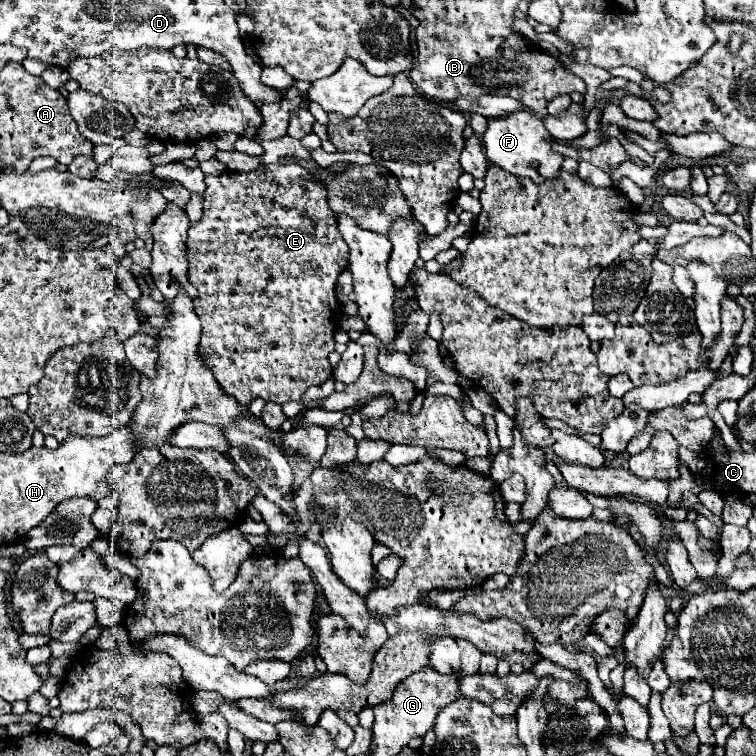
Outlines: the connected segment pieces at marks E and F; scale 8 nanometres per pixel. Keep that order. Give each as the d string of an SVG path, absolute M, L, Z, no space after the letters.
M266 164L266 166L260 166L258 170L248 173L226 172L220 176L206 176L208 190L204 192L202 220L198 224L194 224L192 228L188 228L188 240L186 240L189 262L188 280L198 288L198 298L210 296L210 302L212 302L212 304L204 304L204 308L200 308L200 312L196 312L202 318L200 350L202 350L202 354L208 354L206 366L212 370L214 378L222 384L222 388L230 396L234 396L242 404L250 404L258 396L264 398L266 402L270 400L276 404L282 404L288 400L300 400L302 394L310 386L320 386L332 376L332 364L328 360L328 354L334 350L334 344L336 344L334 330L336 330L338 320L342 318L342 308L338 304L334 286L336 286L340 272L348 266L348 246L344 244L344 240L340 236L336 218L332 216L332 212L328 212L324 188L320 188L318 184L312 184L312 180L300 180L300 176L304 176L304 168L300 168L300 166L280 168L280 164Z
M526 110L504 116L504 120L488 120L488 130L482 136L482 142L486 148L486 156L492 164L504 168L514 176L530 178L536 184L556 178L564 162L564 156L552 150L552 136L546 130L544 122L536 114Z

